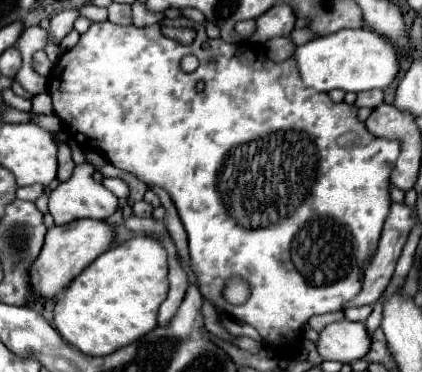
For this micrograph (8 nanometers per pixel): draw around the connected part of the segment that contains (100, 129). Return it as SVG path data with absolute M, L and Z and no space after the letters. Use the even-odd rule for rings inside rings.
M179 16L179 18L173 18L173 20L165 18L161 24L151 24L151 26L145 26L145 28L137 28L137 26L117 26L117 24L109 22L109 20L107 20L107 22L99 22L99 24L91 24L91 28L89 28L85 34L81 34L77 46L75 46L73 50L65 52L65 54L59 58L57 66L53 66L53 70L51 70L51 76L49 76L49 94L51 94L51 98L53 98L53 112L61 118L63 124L67 124L70 137L78 144L89 146L89 148L95 148L95 146L97 146L101 152L105 152L107 160L109 160L115 168L125 170L125 172L137 176L137 178L139 178L141 182L145 182L147 186L159 186L159 188L163 188L165 192L169 192L169 196L171 196L171 200L173 200L173 204L175 204L175 208L177 208L177 212L179 212L179 218L181 218L181 222L183 222L183 226L185 226L185 230L187 230L187 236L189 236L191 264L193 264L193 268L197 270L195 276L197 276L197 280L199 280L199 290L201 290L201 294L203 294L207 300L211 300L217 308L225 310L231 318L251 324L267 342L271 342L271 344L277 348L279 354L291 354L293 350L289 350L289 348L295 348L293 344L299 342L301 326L303 326L311 316L315 316L315 314L327 314L327 312L319 312L319 310L343 310L343 308L345 308L345 302L351 302L351 300L361 292L361 278L365 276L365 266L369 264L369 258L373 258L373 250L377 250L377 242L379 242L379 238L381 238L381 230L383 230L385 218L389 216L389 206L391 206L391 196L389 196L389 186L391 186L391 182L389 182L389 170L393 170L393 162L397 162L397 154L399 154L401 146L399 146L399 142L393 142L393 140L389 140L389 138L373 138L373 134L369 134L369 130L365 130L365 124L357 118L357 106L349 106L347 102L335 104L327 94L321 94L321 92L317 92L317 90L303 88L303 86L301 86L299 70L297 70L297 62L295 62L293 56L287 58L287 60L281 62L281 64L279 64L279 62L273 62L273 60L267 56L265 48L259 46L259 44L253 44L253 42L231 44L231 42L225 42L223 38L213 38L213 40L209 40L209 48L211 48L211 56L213 56L211 60L225 60L225 62L235 62L235 64L199 64L199 68L197 68L193 74L185 74L185 72L181 70L179 62L181 62L181 58L183 58L187 52L195 52L195 50L207 40L207 36L205 36L205 26L199 24L199 22L193 22L193 20L185 18L185 16ZM161 24L163 24L163 26L189 26L189 28L195 28L195 30L197 30L197 38L195 38L195 42L191 44L193 48L185 48L183 44L165 38L165 36L161 34ZM199 80L205 82L203 92L197 92L197 82L199 82ZM235 276L247 280L247 284L249 284L249 288L251 288L251 294L249 294L247 302L241 304L241 306L229 304L229 302L225 300L225 296L223 296L223 288L225 288L227 280L229 280L229 278L235 278Z

